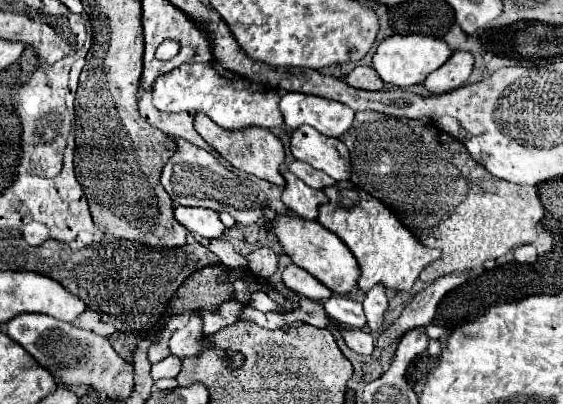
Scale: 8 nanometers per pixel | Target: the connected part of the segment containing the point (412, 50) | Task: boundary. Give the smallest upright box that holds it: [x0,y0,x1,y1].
[373,34,453,88]

